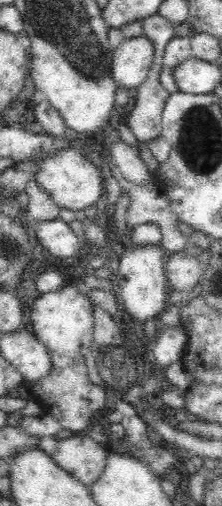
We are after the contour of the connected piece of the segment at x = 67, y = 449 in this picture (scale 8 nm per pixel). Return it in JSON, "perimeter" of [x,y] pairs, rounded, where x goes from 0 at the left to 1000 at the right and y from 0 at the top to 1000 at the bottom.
{"perimeter":[[[342,858],[342,862],[365,862],[365,866],[261,868],[257,879],[225,901],[284,929],[320,935],[347,949],[405,962],[410,957],[428,957],[455,945],[455,937],[473,929],[486,901],[482,887],[473,889],[464,881],[414,866],[392,866],[392,862],[360,858]]]}

